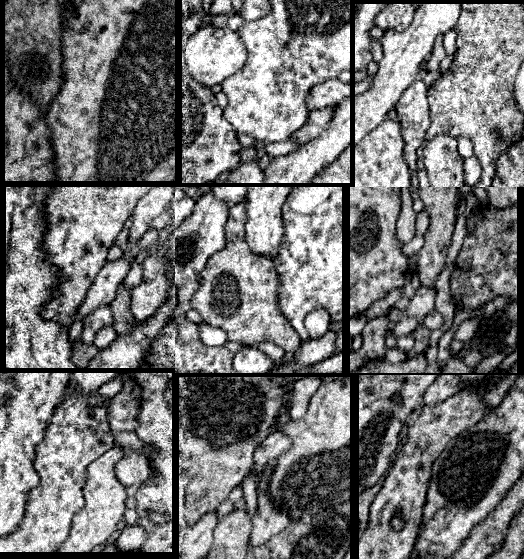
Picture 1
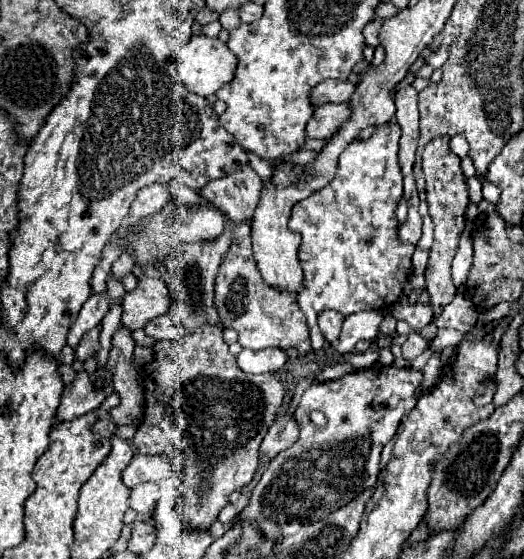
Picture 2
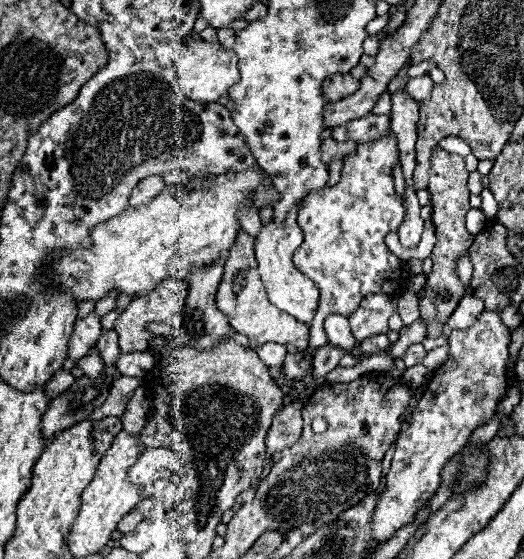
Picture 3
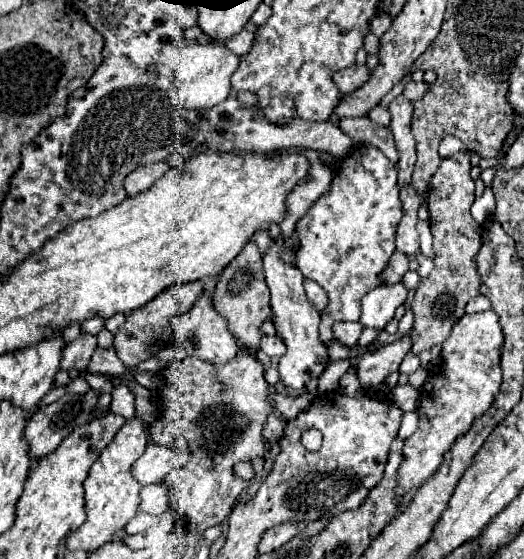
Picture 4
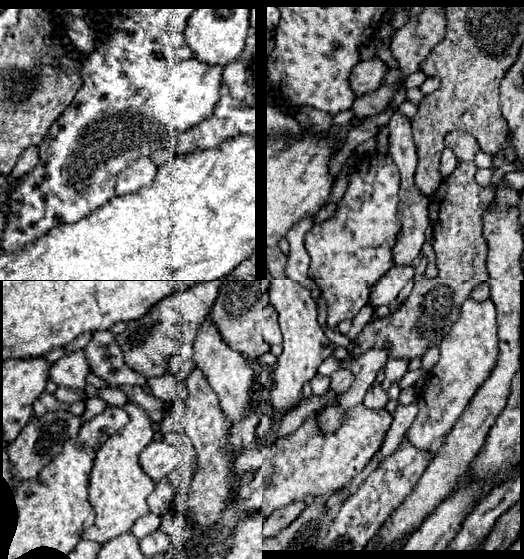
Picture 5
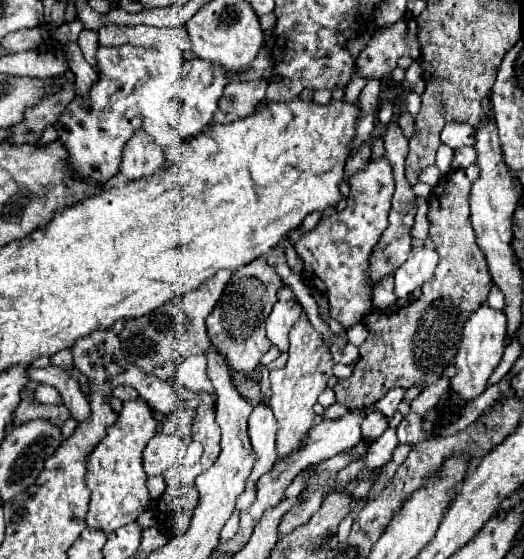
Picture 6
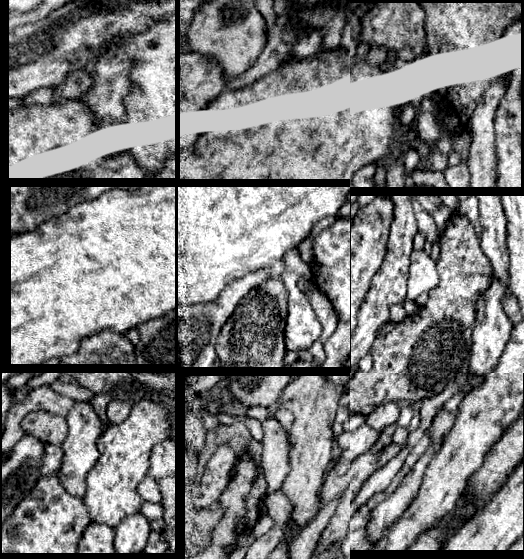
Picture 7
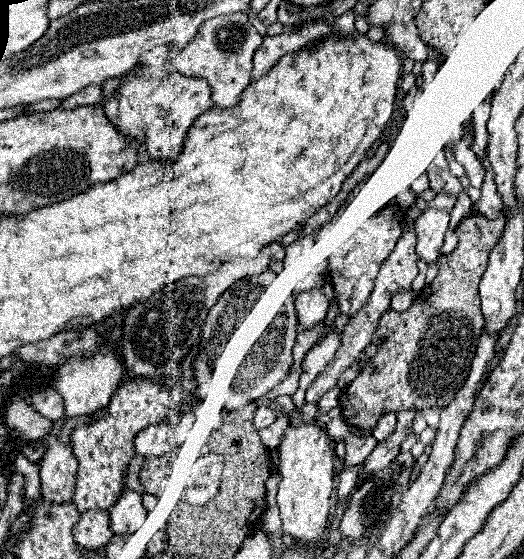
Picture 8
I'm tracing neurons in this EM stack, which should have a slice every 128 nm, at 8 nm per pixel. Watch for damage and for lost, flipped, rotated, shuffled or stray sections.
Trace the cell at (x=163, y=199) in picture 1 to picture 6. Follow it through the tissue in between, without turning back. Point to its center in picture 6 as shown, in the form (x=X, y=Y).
(x=141, y=157)

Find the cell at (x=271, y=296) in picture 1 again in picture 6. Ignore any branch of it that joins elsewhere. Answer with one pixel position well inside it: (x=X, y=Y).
(x=237, y=329)

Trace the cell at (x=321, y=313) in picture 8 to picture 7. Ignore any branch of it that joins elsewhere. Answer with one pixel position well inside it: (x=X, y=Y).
(x=303, y=329)

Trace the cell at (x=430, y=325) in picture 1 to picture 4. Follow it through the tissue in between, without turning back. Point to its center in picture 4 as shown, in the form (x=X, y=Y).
(x=479, y=305)

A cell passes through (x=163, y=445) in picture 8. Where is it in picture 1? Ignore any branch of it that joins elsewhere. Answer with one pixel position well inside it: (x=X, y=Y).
(x=132, y=469)

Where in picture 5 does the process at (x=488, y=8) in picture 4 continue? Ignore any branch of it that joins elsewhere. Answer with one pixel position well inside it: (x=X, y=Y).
(x=485, y=30)

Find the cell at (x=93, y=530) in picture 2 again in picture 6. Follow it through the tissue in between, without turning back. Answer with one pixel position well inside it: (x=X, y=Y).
(x=119, y=487)

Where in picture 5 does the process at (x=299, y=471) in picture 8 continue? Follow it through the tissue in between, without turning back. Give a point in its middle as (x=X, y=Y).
(x=305, y=347)

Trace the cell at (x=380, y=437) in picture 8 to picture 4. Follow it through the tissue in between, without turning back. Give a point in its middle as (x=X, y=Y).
(x=412, y=363)

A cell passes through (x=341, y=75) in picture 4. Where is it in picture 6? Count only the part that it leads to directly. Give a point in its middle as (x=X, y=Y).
(x=378, y=59)

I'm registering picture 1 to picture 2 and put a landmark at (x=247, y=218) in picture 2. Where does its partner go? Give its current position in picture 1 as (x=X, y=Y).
(x=239, y=217)

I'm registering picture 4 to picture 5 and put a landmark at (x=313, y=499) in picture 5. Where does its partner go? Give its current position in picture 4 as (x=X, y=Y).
(x=317, y=509)

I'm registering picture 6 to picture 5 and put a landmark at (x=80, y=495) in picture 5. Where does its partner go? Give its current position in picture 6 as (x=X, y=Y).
(x=78, y=494)

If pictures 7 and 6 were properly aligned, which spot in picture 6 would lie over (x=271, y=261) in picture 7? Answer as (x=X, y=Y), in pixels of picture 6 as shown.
(x=265, y=254)

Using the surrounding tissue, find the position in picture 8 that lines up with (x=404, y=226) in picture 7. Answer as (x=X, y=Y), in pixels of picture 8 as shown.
(x=412, y=214)

